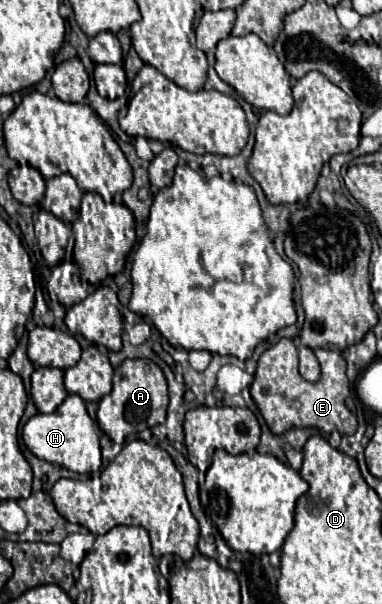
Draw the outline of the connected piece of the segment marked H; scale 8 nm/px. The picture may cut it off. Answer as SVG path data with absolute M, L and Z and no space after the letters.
M68 394L66 400L56 408L56 412L32 416L22 430L22 440L32 454L40 456L40 460L60 464L62 468L68 468L78 474L96 472L102 465L97 424L88 416L84 400L76 394Z

